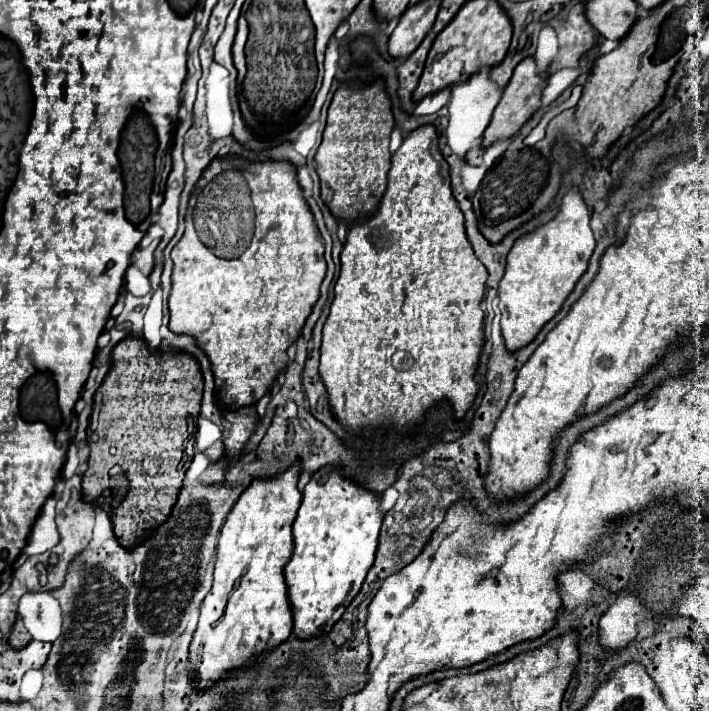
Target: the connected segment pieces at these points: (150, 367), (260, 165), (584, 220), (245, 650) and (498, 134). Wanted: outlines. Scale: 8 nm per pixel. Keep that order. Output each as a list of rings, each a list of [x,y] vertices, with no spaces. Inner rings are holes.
[[[127,336],[111,350],[111,366],[109,372],[99,386],[93,398],[93,412],[87,430],[87,442],[91,448],[89,468],[83,474],[83,498],[101,504],[113,520],[115,534],[123,546],[135,544],[135,540],[145,536],[145,530],[155,530],[161,522],[167,520],[177,492],[183,484],[183,476],[193,460],[195,432],[197,432],[197,416],[203,394],[203,376],[199,370],[199,362],[191,358],[191,354],[181,354],[177,350],[157,350],[153,352],[143,338]],[[119,464],[129,480],[129,492],[119,506],[111,506],[115,502],[115,494],[109,486],[109,470]]]
[[[263,160],[263,162],[249,162],[249,188],[251,188],[251,210],[255,210],[255,234],[251,238],[251,246],[247,246],[247,250],[239,256],[239,258],[219,258],[215,256],[203,242],[199,242],[199,236],[195,234],[195,226],[193,226],[193,216],[191,220],[185,220],[185,232],[181,236],[181,240],[177,242],[177,246],[171,250],[171,260],[175,262],[173,266],[173,288],[171,288],[171,296],[169,296],[169,312],[171,312],[171,320],[169,320],[169,328],[175,332],[175,334],[191,334],[197,338],[197,344],[205,350],[205,354],[209,356],[211,364],[213,364],[213,374],[215,374],[215,386],[217,386],[217,392],[219,392],[219,398],[223,404],[231,406],[231,408],[239,408],[239,406],[249,406],[249,404],[255,404],[267,390],[273,388],[275,384],[275,378],[279,376],[279,372],[285,368],[285,362],[287,362],[287,354],[285,350],[289,348],[291,342],[297,340],[309,312],[311,312],[311,306],[317,302],[319,298],[319,286],[325,278],[325,258],[323,258],[323,252],[325,252],[325,246],[319,238],[319,230],[317,230],[317,224],[315,224],[315,218],[313,218],[313,212],[303,196],[303,190],[299,186],[299,180],[297,180],[297,166],[289,160]]]
[[[573,186],[561,200],[559,212],[547,224],[517,238],[507,254],[505,276],[499,282],[501,334],[507,350],[529,344],[537,332],[549,322],[587,270],[587,262],[595,248],[595,236],[589,224],[589,206],[581,190]]]
[[[295,464],[287,468],[287,472],[279,474],[279,478],[255,478],[255,482],[251,482],[243,490],[243,494],[235,502],[233,510],[229,512],[221,528],[213,586],[203,600],[199,624],[189,650],[191,652],[189,668],[195,672],[199,688],[211,686],[219,678],[223,678],[227,670],[247,664],[253,656],[261,654],[263,650],[275,648],[277,644],[287,640],[293,630],[293,610],[291,610],[291,602],[287,594],[283,568],[287,566],[293,554],[291,524],[301,506],[301,492],[297,488],[299,476],[301,476],[301,470],[299,470],[299,464]]]
[[[533,56],[523,58],[523,62],[517,64],[517,68],[513,72],[513,78],[505,86],[503,98],[497,104],[497,108],[493,112],[493,118],[491,118],[491,122],[489,122],[489,126],[487,126],[485,134],[483,134],[483,146],[493,144],[499,138],[509,138],[511,134],[515,134],[527,122],[527,118],[535,110],[539,110],[539,106],[541,106],[541,92],[543,92],[543,88],[547,84],[547,78],[549,78],[549,72],[537,72],[537,64],[535,64]]]

